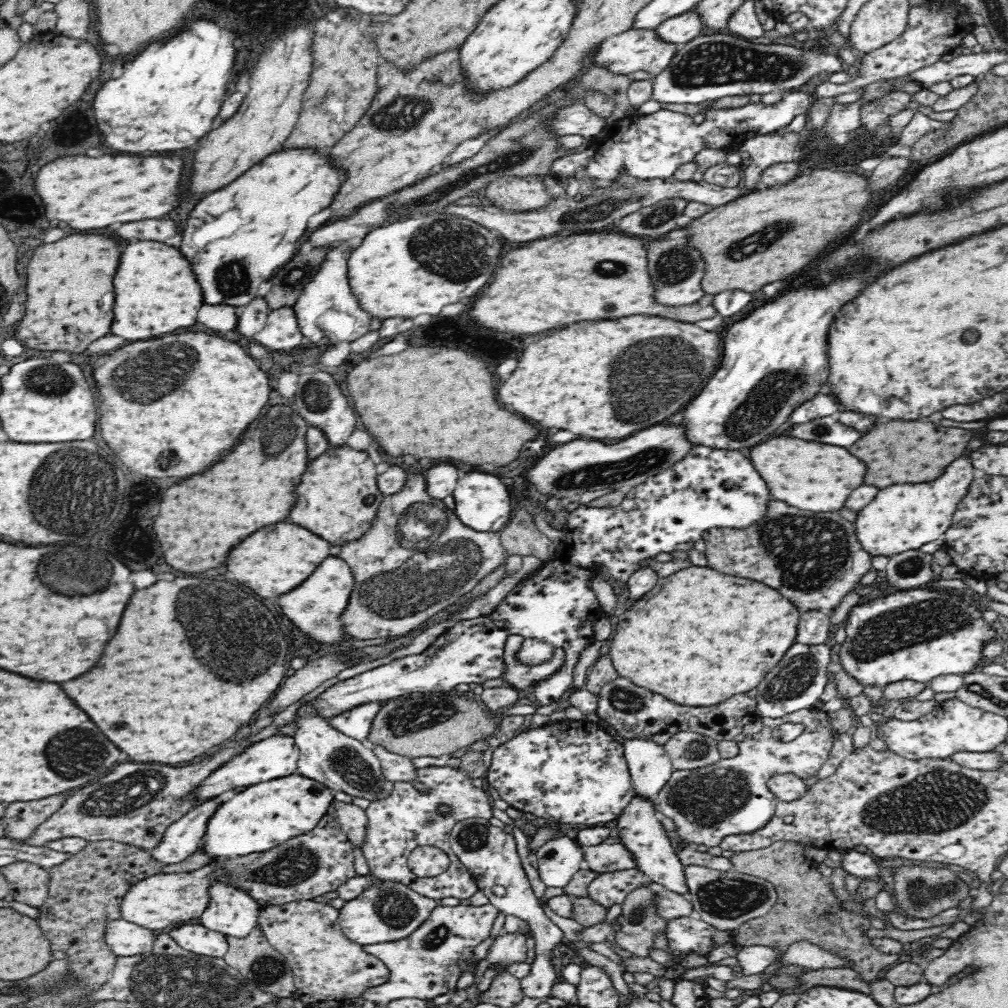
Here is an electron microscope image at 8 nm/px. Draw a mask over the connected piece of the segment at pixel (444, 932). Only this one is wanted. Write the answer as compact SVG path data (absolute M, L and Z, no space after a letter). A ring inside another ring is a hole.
M492 904L484 906L438 906L430 917L407 938L390 943L364 946L365 952L380 959L389 970L386 982L367 988L360 997L376 1006L388 1006L392 1000L419 998L430 1001L438 994L451 993L464 968L474 963L474 948L487 940L500 911Z

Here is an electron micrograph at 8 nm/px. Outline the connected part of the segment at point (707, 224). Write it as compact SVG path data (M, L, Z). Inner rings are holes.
M814 169L814 172L796 178L790 184L768 188L760 192L746 194L726 206L720 206L702 218L691 221L689 242L693 244L706 260L706 276L702 280L702 290L706 294L718 294L724 290L744 290L756 292L766 284L776 280L786 280L788 276L806 268L806 264L814 262L820 252L826 250L840 234L850 232L860 220L862 210L870 202L868 180L864 176L852 172L832 172L832 170Z

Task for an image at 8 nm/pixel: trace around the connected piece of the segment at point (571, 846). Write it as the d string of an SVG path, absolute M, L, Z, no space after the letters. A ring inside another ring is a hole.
M555 833L537 851L539 877L546 887L563 888L583 867L583 846L575 838Z

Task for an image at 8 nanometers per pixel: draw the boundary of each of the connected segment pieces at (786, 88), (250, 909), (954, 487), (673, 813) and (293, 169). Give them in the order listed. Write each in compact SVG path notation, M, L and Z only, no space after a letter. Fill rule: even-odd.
M714 33L698 35L685 44L680 44L678 52L670 61L669 67L663 70L653 81L653 99L668 104L701 104L707 100L718 100L725 96L742 96L758 94L763 96L774 90L781 92L798 91L804 87L814 76L822 72L840 72L846 67L839 56L832 56L816 45L804 48L781 43L750 42L741 36Z
M218 875L211 879L209 896L210 903L200 917L200 924L227 938L248 937L252 928L258 924L262 910L258 901L250 897L250 893L228 885L228 881L222 883Z
M962 455L962 458L948 464L946 472L934 482L894 484L880 490L872 504L858 512L855 521L856 535L864 550L872 556L891 557L893 554L914 550L943 538L952 525L953 512L956 512L979 474L972 466L968 456Z
M802 709L781 716L777 719L762 718L762 728L758 733L746 735L737 743L738 754L729 759L719 759L718 762L694 770L674 770L666 786L651 799L654 808L661 817L667 816L674 821L675 829L670 833L677 846L691 846L704 844L708 848L719 846L727 836L748 835L751 832L764 828L766 823L774 816L776 806L780 800L768 789L767 782L774 775L793 774L804 780L815 777L822 764L827 760L834 741L839 732L832 729L830 717L821 710ZM785 722L803 724L802 733L790 742L776 741L772 737L772 730Z
M282 148L266 156L228 186L206 196L190 212L180 244L180 252L192 262L204 290L204 302L244 306L252 302L256 294L262 294L264 290L258 288L265 288L280 266L296 254L296 242L304 236L310 216L332 204L334 194L340 190L344 180L346 172L336 166L332 168L332 162L322 148ZM190 252L196 252L196 256L190 258Z

